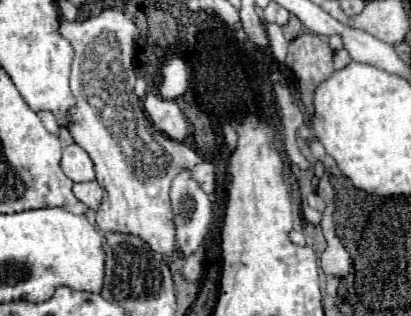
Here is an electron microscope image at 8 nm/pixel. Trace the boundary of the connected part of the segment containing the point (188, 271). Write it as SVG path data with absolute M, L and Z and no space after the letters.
M204 248L198 250L198 254L192 254L190 258L184 260L182 278L186 282L200 282L200 278L202 278L202 260L204 260Z

